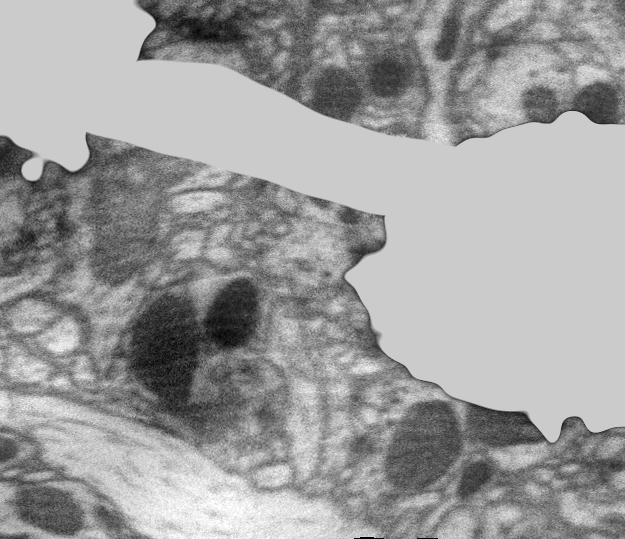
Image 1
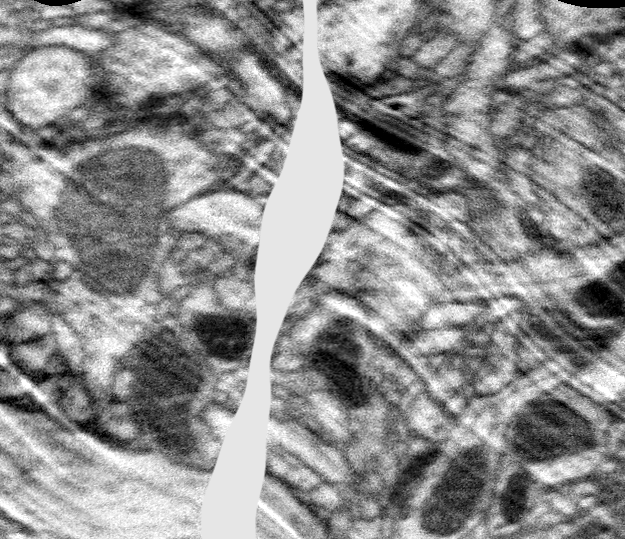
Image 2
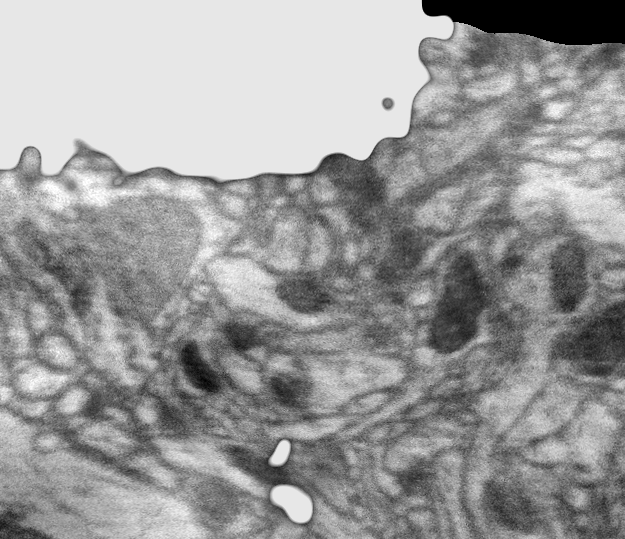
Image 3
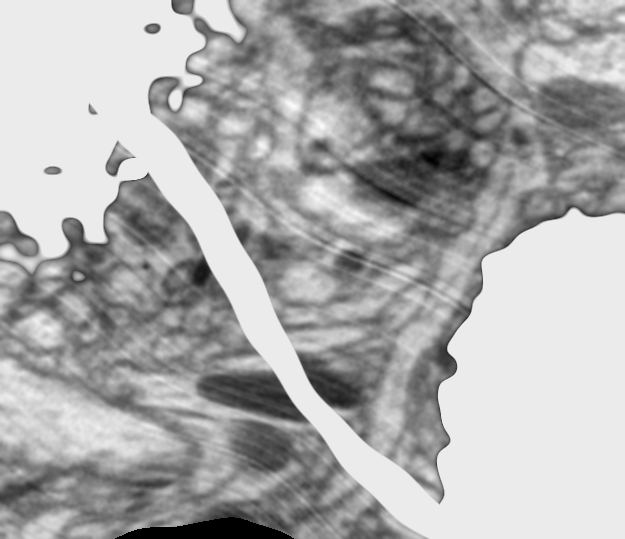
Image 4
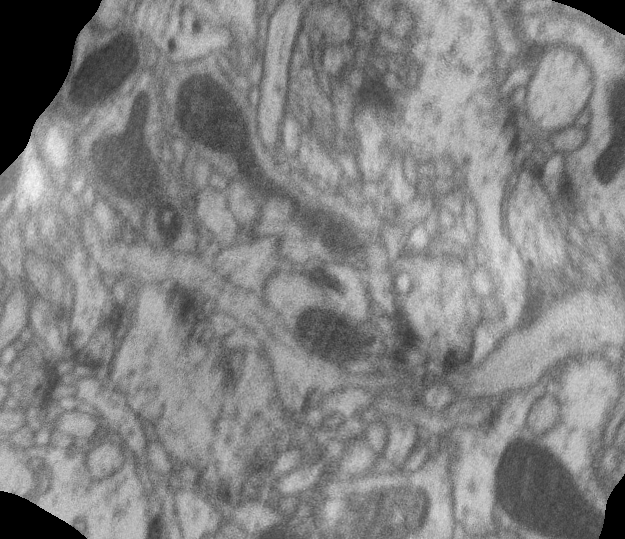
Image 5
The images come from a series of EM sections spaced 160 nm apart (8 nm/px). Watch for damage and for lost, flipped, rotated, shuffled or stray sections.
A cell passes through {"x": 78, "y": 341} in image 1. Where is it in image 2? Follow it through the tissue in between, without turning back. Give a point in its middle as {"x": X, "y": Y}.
{"x": 32, "y": 357}

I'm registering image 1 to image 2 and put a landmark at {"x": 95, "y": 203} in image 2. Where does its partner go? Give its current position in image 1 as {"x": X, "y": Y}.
{"x": 109, "y": 194}

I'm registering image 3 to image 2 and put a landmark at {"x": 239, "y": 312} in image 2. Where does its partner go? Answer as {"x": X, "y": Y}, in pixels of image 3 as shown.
{"x": 233, "y": 369}

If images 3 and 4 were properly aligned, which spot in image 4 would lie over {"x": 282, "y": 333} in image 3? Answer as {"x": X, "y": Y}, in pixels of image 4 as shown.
{"x": 343, "y": 227}

